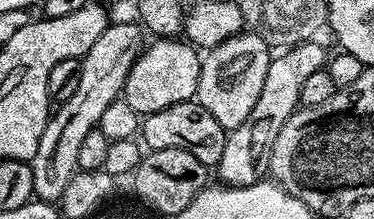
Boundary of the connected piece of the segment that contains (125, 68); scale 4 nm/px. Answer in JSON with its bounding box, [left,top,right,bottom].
[30,21,142,203]

